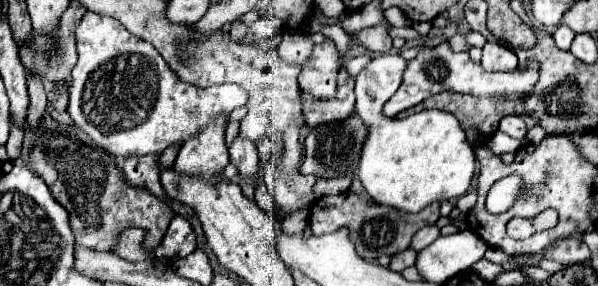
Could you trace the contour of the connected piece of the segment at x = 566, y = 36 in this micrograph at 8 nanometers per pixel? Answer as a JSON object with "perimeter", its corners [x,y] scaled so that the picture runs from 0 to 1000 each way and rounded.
{"perimeter":[[[936,84],[933,105],[926,112],[926,147],[930,147],[930,161],[933,161],[936,175],[950,175],[953,154],[957,154],[957,140],[960,140],[960,126],[963,126],[963,119],[960,119],[950,91]]]}

